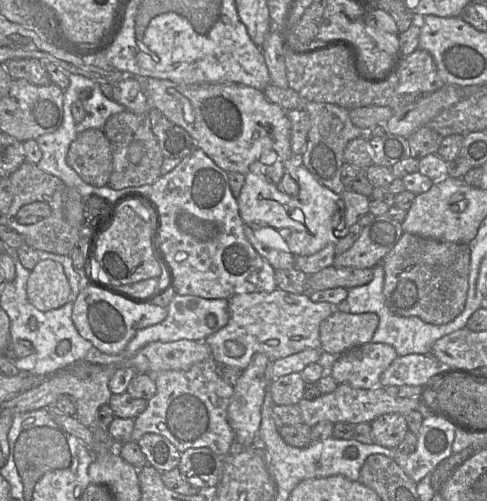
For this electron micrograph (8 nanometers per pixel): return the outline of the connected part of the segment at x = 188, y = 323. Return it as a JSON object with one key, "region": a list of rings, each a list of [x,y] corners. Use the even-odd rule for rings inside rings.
{"region":[[[176,293],[167,306],[167,317],[158,324],[140,329],[119,354],[124,357],[131,357],[151,342],[205,341],[209,335],[223,328],[228,321],[228,299],[206,299],[195,295],[179,295]],[[208,315],[213,315],[216,319],[216,325],[213,328],[210,328],[206,323]]]}

